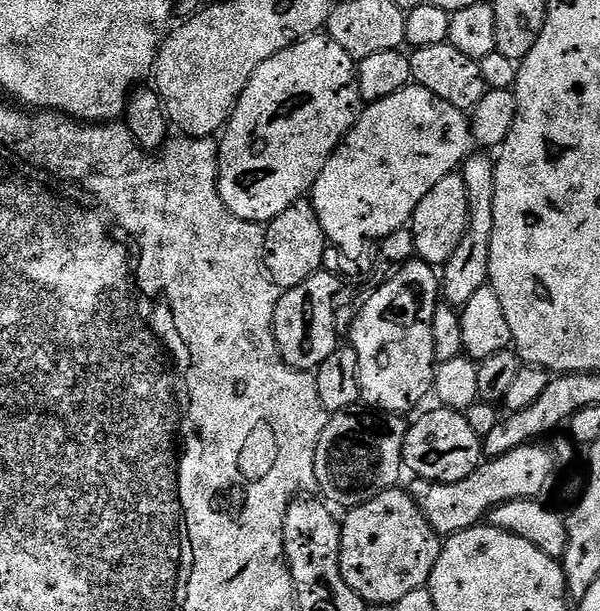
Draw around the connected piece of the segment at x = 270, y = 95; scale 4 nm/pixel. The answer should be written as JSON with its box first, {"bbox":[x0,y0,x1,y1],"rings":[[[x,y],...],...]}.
{"bbox":[218,34,364,226],"rings":[[[325,34],[308,36],[305,40],[300,40],[297,44],[280,50],[280,54],[268,58],[268,62],[261,64],[252,74],[248,86],[240,94],[240,98],[234,107],[234,112],[230,115],[229,120],[226,121],[226,127],[220,136],[218,145],[218,193],[224,202],[224,206],[236,218],[263,226],[269,224],[280,214],[284,214],[284,210],[288,210],[288,206],[292,206],[297,200],[303,199],[313,189],[316,178],[320,178],[328,158],[342,145],[342,139],[349,134],[354,123],[358,121],[363,107],[364,101],[358,85],[356,62],[348,53],[340,50],[340,46],[336,46],[336,42],[332,42],[329,36]]]}

